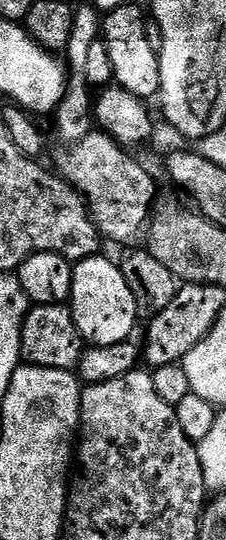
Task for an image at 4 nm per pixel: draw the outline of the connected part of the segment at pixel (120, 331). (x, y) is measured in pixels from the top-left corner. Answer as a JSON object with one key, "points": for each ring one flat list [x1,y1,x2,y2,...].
{"points":[[103,257,84,258,82,262,74,263,69,309,84,343,91,346,108,346,128,341,135,330,135,321,141,318,133,300,133,292,129,284,125,284,125,276,119,270,119,262,110,262]]}

